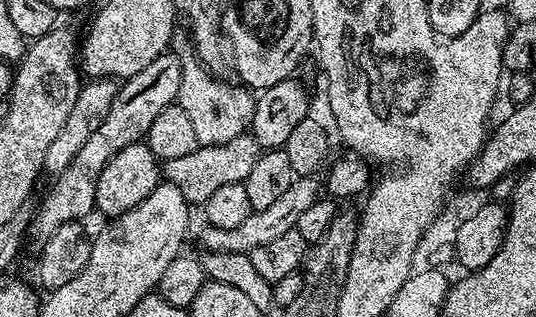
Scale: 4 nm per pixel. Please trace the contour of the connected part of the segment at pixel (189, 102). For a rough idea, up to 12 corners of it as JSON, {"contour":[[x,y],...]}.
{"contour":[[186,36],[171,39],[181,63],[177,103],[200,145],[251,128],[256,94],[215,81]]}

